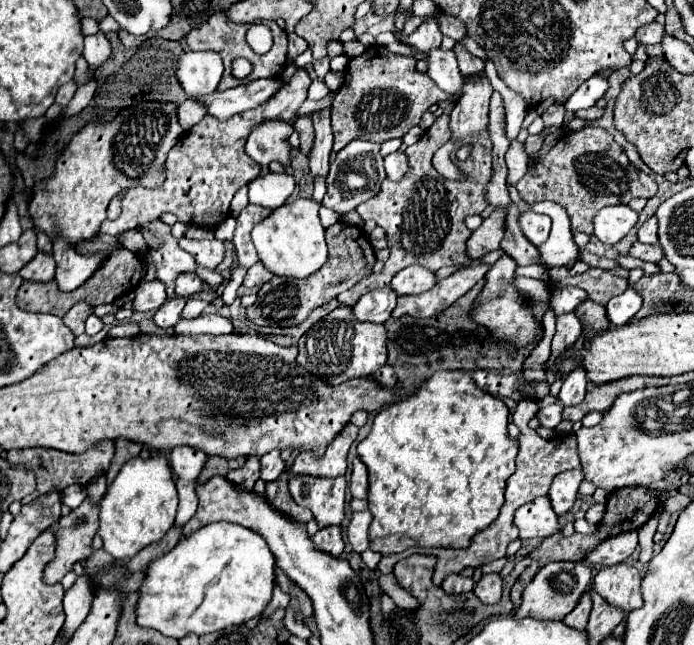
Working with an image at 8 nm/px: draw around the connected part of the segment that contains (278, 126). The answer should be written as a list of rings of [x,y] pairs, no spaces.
[[[263,121],[249,133],[245,151],[261,165],[261,173],[256,178],[268,173],[271,161],[279,161],[283,165],[289,163],[287,139],[291,133],[293,127],[287,121]]]

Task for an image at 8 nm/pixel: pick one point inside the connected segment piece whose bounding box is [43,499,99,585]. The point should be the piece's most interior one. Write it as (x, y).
(74, 532)

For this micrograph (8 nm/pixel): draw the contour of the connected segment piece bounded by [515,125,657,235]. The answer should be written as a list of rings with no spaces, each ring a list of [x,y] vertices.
[[[589,125],[583,131],[569,133],[559,139],[515,187],[527,203],[547,199],[565,207],[571,217],[571,229],[587,235],[593,233],[593,217],[599,209],[629,203],[635,197],[649,199],[657,193],[657,183],[633,167],[625,151],[615,143],[613,135],[597,125]]]

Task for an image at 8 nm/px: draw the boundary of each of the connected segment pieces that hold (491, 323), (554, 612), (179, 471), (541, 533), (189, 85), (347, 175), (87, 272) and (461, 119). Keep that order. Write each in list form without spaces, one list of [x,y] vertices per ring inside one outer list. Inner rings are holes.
[[[501,255],[493,265],[491,269],[487,271],[487,287],[483,289],[483,293],[477,297],[475,301],[475,307],[473,307],[473,313],[471,317],[477,321],[477,323],[483,323],[487,329],[491,329],[493,337],[497,341],[503,339],[511,339],[517,347],[525,347],[529,341],[535,341],[535,319],[531,315],[531,311],[527,307],[523,307],[523,301],[519,299],[519,291],[511,285],[511,279],[515,277],[515,261],[507,255]]]
[[[581,561],[549,563],[539,569],[535,579],[523,591],[523,603],[515,611],[515,619],[533,617],[533,619],[541,619],[541,621],[555,621],[555,619],[561,621],[567,613],[571,613],[575,609],[575,605],[579,603],[579,597],[587,591],[589,585],[591,585],[591,569],[587,565],[583,565]]]
[[[175,447],[169,455],[169,463],[173,473],[177,475],[177,493],[179,493],[179,509],[177,509],[177,521],[175,525],[185,525],[197,511],[197,493],[195,483],[205,467],[207,455],[193,447]]]
[[[537,497],[519,507],[515,511],[515,527],[519,529],[519,539],[545,539],[561,531],[547,497]]]
[[[187,51],[177,59],[177,81],[187,95],[213,93],[223,75],[223,61],[219,53]]]
[[[363,139],[351,141],[347,147],[343,147],[337,157],[331,161],[331,171],[327,175],[327,193],[323,197],[323,207],[333,209],[337,215],[345,215],[363,201],[369,201],[379,193],[379,187],[385,179],[383,169],[383,157],[379,153],[379,145]]]
[[[61,239],[55,241],[53,245],[53,259],[55,259],[55,283],[61,291],[73,291],[79,285],[83,285],[99,265],[107,259],[109,253],[99,253],[91,257],[79,257],[75,249],[71,249],[67,243]]]
[[[477,71],[471,77],[475,81],[467,81],[463,85],[463,95],[451,111],[451,131],[455,139],[475,135],[487,129],[487,113],[491,99],[491,83],[485,77],[485,71]]]

